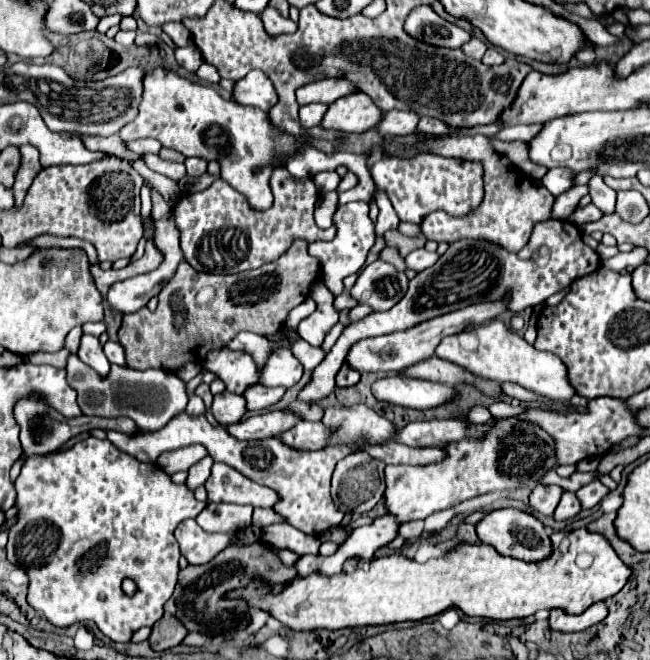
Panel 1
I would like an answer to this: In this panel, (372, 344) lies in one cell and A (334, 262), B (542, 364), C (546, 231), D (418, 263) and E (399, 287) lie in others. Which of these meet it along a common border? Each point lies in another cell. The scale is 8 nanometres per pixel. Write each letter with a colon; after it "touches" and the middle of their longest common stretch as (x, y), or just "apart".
A: apart
B: touches (461, 331)
C: touches (424, 321)
D: apart
E: apart

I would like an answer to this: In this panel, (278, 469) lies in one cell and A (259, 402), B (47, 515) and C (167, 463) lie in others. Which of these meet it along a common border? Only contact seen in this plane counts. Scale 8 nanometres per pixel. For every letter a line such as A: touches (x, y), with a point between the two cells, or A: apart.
A: apart
B: touches (129, 453)
C: touches (183, 446)

